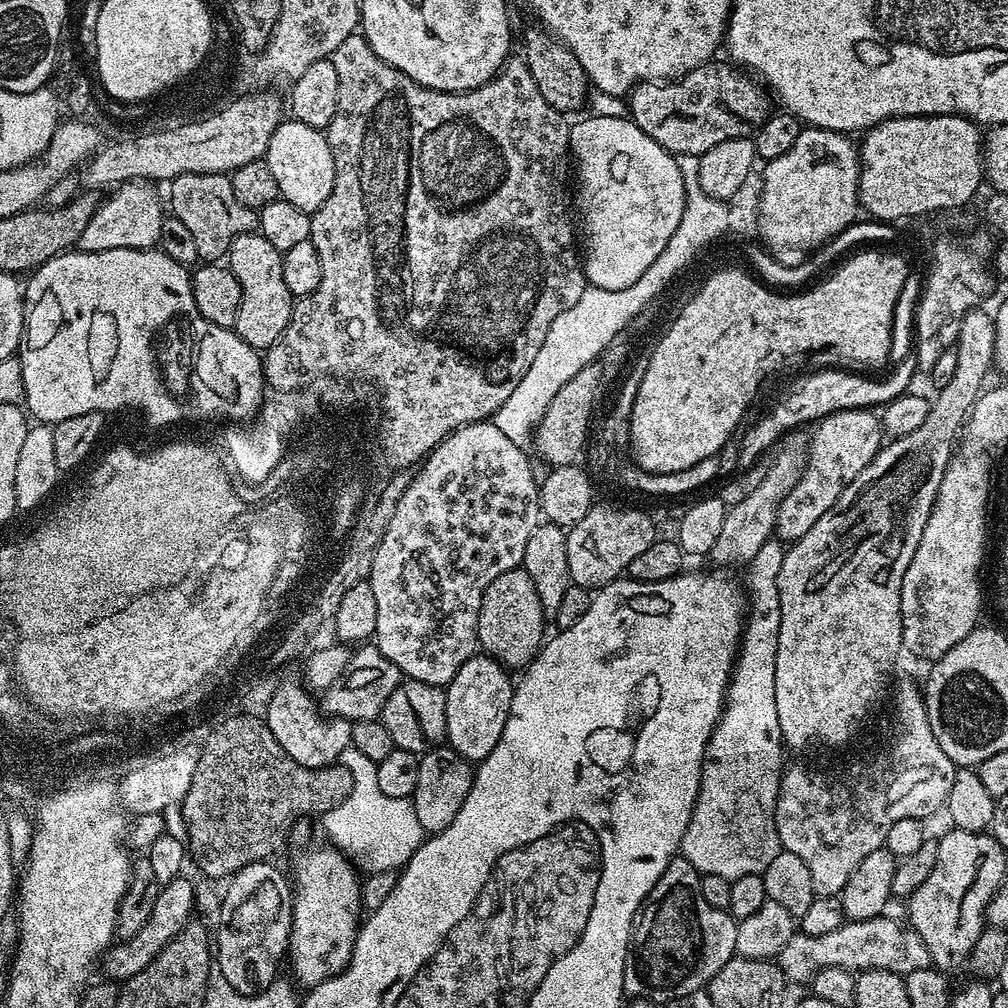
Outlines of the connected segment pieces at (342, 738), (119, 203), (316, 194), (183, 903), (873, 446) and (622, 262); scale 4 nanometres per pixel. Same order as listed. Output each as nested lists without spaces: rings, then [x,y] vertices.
[[[303,683],[300,684],[284,684],[273,694],[268,704],[266,723],[274,738],[278,738],[278,746],[282,746],[282,750],[286,750],[286,754],[290,754],[298,766],[327,768],[339,761],[342,750],[352,747],[353,721],[331,714],[325,715],[323,720],[320,717],[321,709],[318,704],[316,709],[312,701],[313,693]]]
[[[128,180],[109,191],[106,198],[101,199],[98,210],[90,218],[86,230],[82,230],[78,248],[81,252],[101,252],[102,250],[126,250],[127,248],[154,248],[160,243],[162,222],[166,208],[160,205],[160,196],[156,193],[157,185],[146,180]]]
[[[294,118],[285,119],[270,138],[266,159],[278,182],[281,197],[298,206],[298,210],[311,214],[326,202],[326,198],[330,198],[336,167],[327,135],[321,129],[306,126]]]
[[[187,875],[175,876],[169,884],[163,885],[158,894],[158,902],[154,906],[154,914],[146,918],[146,926],[134,934],[126,942],[113,943],[102,960],[102,972],[105,977],[116,982],[129,980],[134,974],[138,974],[167,944],[184,929],[193,919],[192,907],[196,904],[196,888],[187,880]]]
[[[867,408],[846,409],[840,413],[832,413],[819,421],[814,429],[816,433],[813,431],[810,436],[808,464],[796,485],[788,491],[786,498],[782,498],[780,503],[778,536],[784,542],[794,542],[802,538],[802,534],[806,534],[806,530],[810,530],[810,526],[814,526],[814,522],[818,522],[818,518],[822,518],[822,514],[826,514],[826,510],[830,510],[830,506],[838,502],[842,490],[846,490],[846,486],[850,486],[850,482],[854,482],[854,478],[862,474],[862,470],[866,470],[866,466],[870,466],[872,459],[880,453],[882,441],[885,439],[881,417]]]
[[[627,115],[588,116],[585,120],[578,121],[577,124],[573,123],[568,129],[568,147],[571,159],[574,161],[574,180],[576,176],[577,182],[580,183],[577,188],[574,188],[574,212],[578,217],[578,232],[582,237],[585,281],[591,287],[602,290],[628,288],[634,282],[638,282],[638,278],[642,278],[642,274],[646,274],[650,262],[654,262],[654,258],[658,258],[658,254],[662,254],[662,250],[666,250],[666,242],[670,242],[670,234],[674,234],[674,230],[678,230],[678,222],[682,222],[682,210],[688,197],[688,184],[686,179],[684,180],[683,170],[680,169],[681,161],[671,152],[667,152],[658,142],[654,142],[654,138],[650,138],[650,134],[643,132]]]

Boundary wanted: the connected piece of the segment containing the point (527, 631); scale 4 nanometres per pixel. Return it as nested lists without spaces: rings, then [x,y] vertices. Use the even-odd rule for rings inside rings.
[[[523,566],[506,570],[506,574],[498,574],[498,578],[486,586],[486,594],[482,594],[476,642],[487,655],[493,656],[505,668],[523,670],[536,657],[546,639],[544,623],[546,617],[542,602],[538,602],[538,590],[534,590],[530,574],[526,574]]]

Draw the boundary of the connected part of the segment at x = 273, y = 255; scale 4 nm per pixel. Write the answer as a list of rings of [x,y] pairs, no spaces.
[[[259,231],[247,232],[228,247],[226,266],[231,270],[241,286],[241,302],[238,305],[234,331],[251,348],[267,350],[286,330],[292,317],[294,298],[286,290],[286,281],[282,278],[282,254],[266,242]]]

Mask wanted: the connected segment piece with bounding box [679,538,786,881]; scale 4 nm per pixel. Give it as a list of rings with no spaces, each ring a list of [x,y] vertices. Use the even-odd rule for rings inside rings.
[[[779,539],[768,540],[754,554],[754,558],[748,561],[746,571],[748,571],[748,584],[746,580],[746,623],[744,625],[744,635],[740,638],[740,650],[736,653],[736,663],[732,670],[732,679],[728,682],[728,694],[724,702],[724,713],[720,715],[720,721],[716,723],[716,729],[712,732],[712,737],[708,740],[708,755],[704,758],[704,769],[700,775],[700,789],[696,805],[690,818],[690,826],[686,826],[686,834],[680,843],[679,855],[690,862],[696,871],[701,874],[718,874],[721,878],[733,881],[742,878],[746,874],[763,874],[766,866],[774,862],[774,858],[782,850],[778,830],[776,829],[776,803],[780,793],[780,777],[786,767],[784,761],[785,745],[780,739],[780,727],[778,726],[778,706],[774,706],[774,658],[778,654],[778,626],[782,626],[782,606],[778,602],[778,570],[782,570],[782,558],[786,551],[785,545]]]

